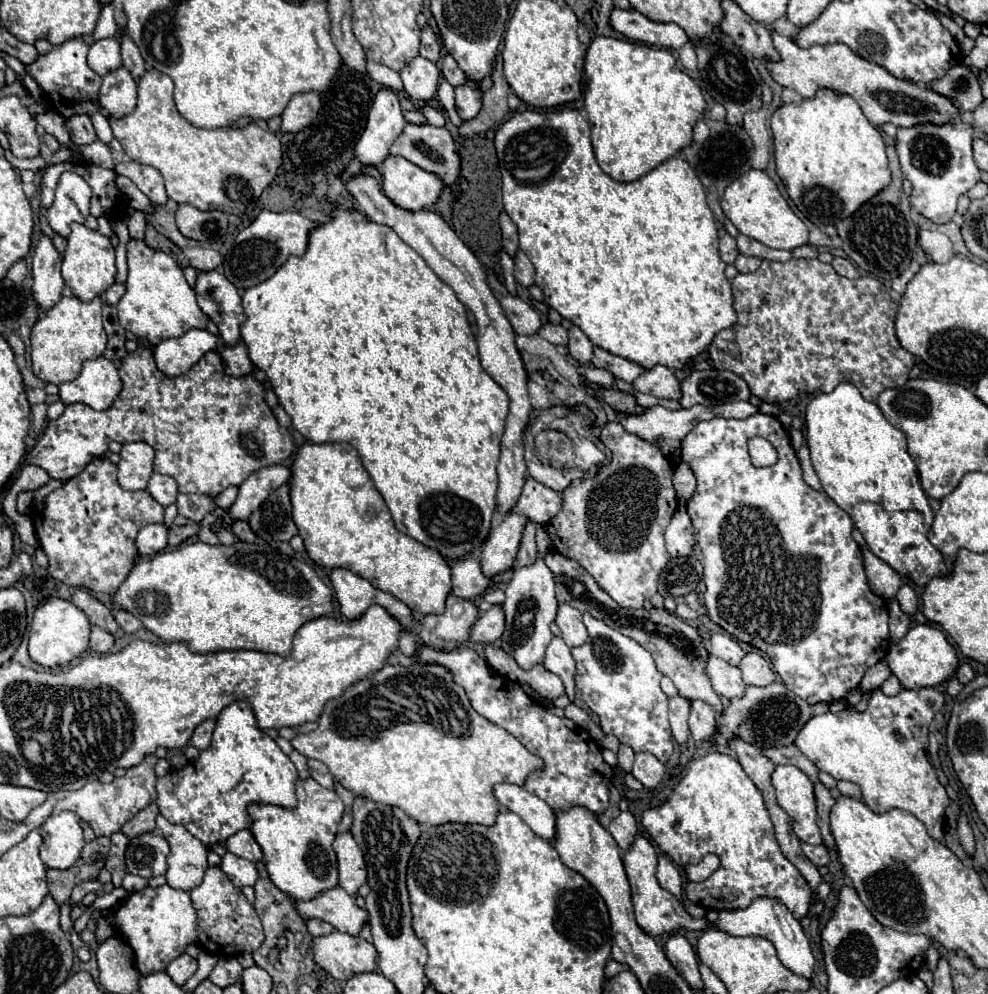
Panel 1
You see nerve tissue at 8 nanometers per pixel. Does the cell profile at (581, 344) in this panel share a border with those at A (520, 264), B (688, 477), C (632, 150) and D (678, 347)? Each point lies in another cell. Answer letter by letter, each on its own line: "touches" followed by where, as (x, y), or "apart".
A: apart
B: apart
C: apart
D: touches (584, 333)

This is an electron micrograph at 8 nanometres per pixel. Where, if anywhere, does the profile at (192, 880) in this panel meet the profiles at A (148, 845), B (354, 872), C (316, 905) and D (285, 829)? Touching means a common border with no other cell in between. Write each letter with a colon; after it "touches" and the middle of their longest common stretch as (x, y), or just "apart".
A: touches (169, 849)
B: apart
C: apart
D: apart

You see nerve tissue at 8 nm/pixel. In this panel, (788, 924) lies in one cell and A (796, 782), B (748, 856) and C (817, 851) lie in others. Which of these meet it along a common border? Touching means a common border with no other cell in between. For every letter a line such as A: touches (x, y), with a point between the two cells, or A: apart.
A: apart
B: touches (765, 897)
C: apart

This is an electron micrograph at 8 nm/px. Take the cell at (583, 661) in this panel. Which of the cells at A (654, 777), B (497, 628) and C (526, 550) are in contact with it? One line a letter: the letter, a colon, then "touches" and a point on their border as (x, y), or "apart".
A: touches (653, 756)
B: apart
C: apart

